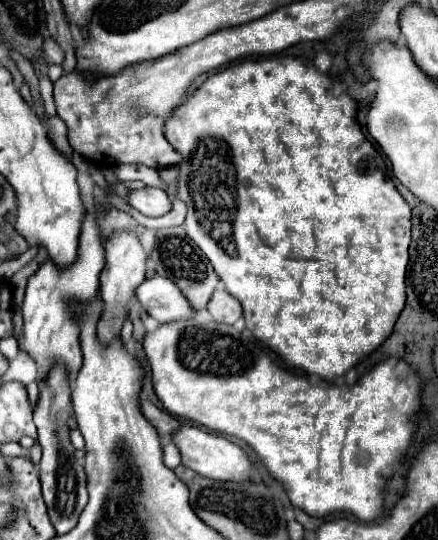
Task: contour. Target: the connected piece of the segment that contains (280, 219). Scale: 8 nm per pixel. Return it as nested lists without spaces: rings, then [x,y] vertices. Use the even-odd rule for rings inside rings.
[[[269,57],[257,61],[245,59],[233,63],[219,73],[213,73],[187,99],[185,105],[175,109],[173,117],[165,123],[165,137],[183,155],[183,163],[179,165],[179,199],[183,199],[189,207],[183,227],[211,261],[225,289],[243,305],[245,327],[261,343],[281,355],[289,367],[303,369],[329,383],[335,383],[391,335],[407,299],[405,271],[409,263],[407,249],[411,243],[411,207],[395,185],[387,185],[383,157],[367,141],[357,123],[357,103],[345,91],[335,93],[327,73],[321,73],[311,61],[301,57]]]

